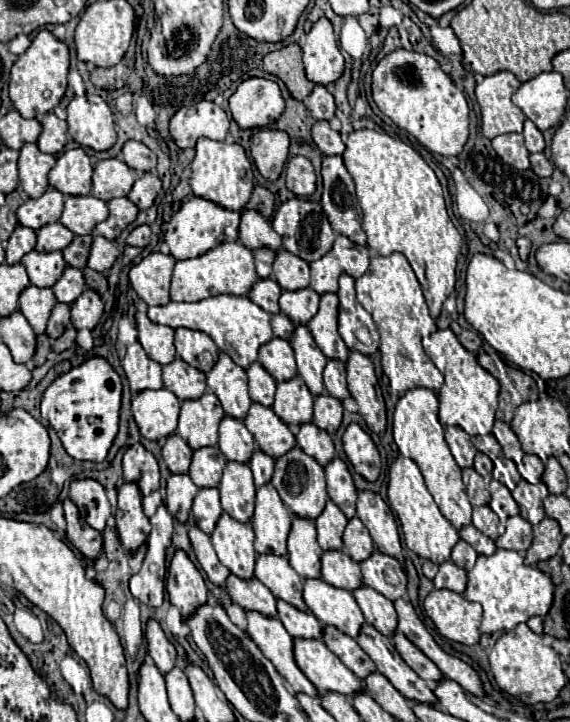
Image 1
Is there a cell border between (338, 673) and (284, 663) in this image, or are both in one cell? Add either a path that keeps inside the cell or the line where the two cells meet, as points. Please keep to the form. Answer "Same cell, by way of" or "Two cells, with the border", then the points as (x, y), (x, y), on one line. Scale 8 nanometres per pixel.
Two cells, with the border (294, 638), (293, 655), (295, 663), (303, 672), (303, 675), (317, 688), (318, 692)

